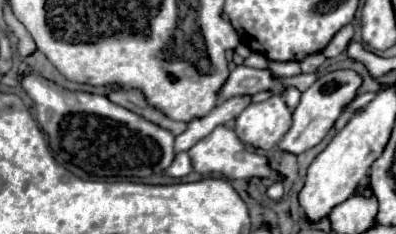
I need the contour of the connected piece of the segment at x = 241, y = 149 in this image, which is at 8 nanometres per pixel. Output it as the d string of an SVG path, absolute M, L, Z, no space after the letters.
M223 125L215 127L207 137L203 137L195 147L189 149L189 157L193 161L193 169L202 176L223 176L228 179L247 179L247 177L269 177L273 181L281 181L281 175L267 167L267 159L257 153L249 153L245 145L239 141L233 129Z

